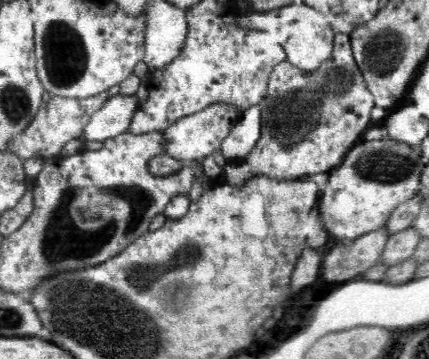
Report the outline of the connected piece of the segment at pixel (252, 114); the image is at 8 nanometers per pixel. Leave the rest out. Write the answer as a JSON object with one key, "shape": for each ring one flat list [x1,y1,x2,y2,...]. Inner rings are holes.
{"shape":[[253,105,240,114,240,119,221,141,220,151,227,161,244,159,261,136,261,107]]}

